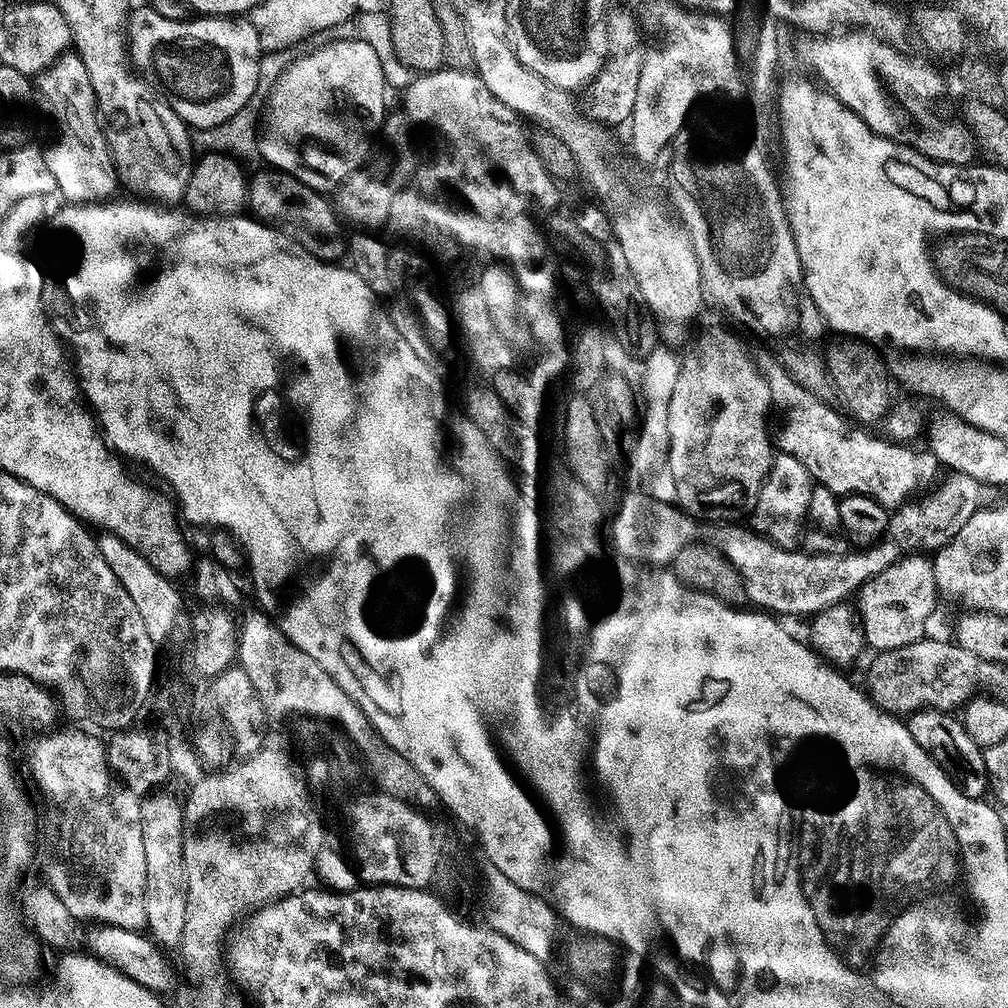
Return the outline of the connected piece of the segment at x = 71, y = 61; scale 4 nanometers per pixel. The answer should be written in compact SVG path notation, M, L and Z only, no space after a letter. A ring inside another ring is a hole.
M65 54L51 68L35 77L34 88L35 84L36 100L48 115L49 122L56 127L52 145L44 148L46 166L52 175L55 191L60 191L65 201L74 204L94 204L113 199L118 189L116 167L86 66L79 56Z

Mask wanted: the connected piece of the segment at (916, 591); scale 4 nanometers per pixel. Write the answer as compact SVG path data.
M924 554L903 556L886 566L859 589L858 616L869 649L897 648L921 639L924 623L936 608L936 570L933 561Z

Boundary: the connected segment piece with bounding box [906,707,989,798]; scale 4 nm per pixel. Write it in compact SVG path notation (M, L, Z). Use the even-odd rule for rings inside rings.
M917 708L907 717L906 723L914 742L926 749L961 792L980 798L989 791L984 749L970 738L970 734L966 734L966 726L959 715L942 708Z

